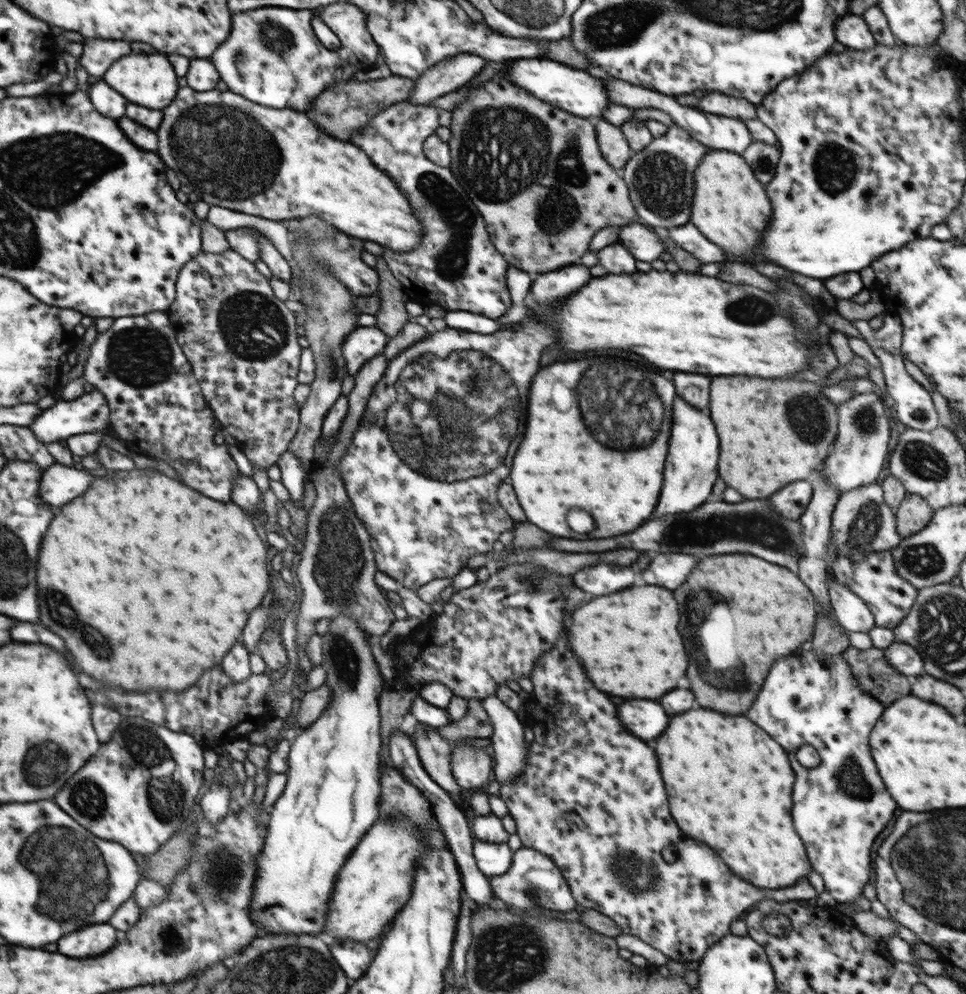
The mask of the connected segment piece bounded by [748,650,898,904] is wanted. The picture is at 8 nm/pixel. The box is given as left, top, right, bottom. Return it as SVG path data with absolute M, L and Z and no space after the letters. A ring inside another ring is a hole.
M799 650L791 653L789 656L790 658L788 658L788 656L778 658L778 660L774 662L774 666L771 666L770 672L768 672L768 676L766 676L764 684L762 684L762 688L760 688L760 692L758 692L758 696L756 696L756 700L752 702L752 708L748 710L748 718L750 718L754 724L758 724L760 728L764 728L764 730L766 730L778 744L782 744L782 748L786 750L786 755L792 766L792 770L794 770L796 780L796 782L794 782L794 792L792 792L792 802L794 802L794 806L792 806L794 828L796 828L798 836L802 838L802 842L806 844L806 852L808 852L808 858L810 858L811 868L824 879L825 890L828 890L839 904L847 903L848 901L858 899L858 897L863 894L863 887L868 882L868 879L870 879L870 854L872 852L872 845L876 838L878 838L880 832L884 830L886 824L892 820L892 816L894 816L894 812L896 812L896 808L898 808L896 802L890 798L888 790L884 788L880 776L878 776L878 770L876 770L876 764L874 760L872 760L871 747L869 744L872 729L874 725L877 724L882 713L884 713L885 706L882 706L876 698L872 698L868 692L864 692L864 690L858 686L858 680L854 678L854 674L852 674L852 670L850 670L850 666L848 666L848 662L844 660L842 654L838 654L838 656L818 656L814 650ZM804 744L812 745L812 747L818 751L822 761L816 768L804 768L796 759L798 750Z

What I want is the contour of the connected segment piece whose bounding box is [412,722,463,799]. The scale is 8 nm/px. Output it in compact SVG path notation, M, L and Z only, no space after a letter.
M417 722L412 732L412 740L426 773L452 797L461 799L463 788L453 778L449 762L452 744L442 739L432 727L420 722Z

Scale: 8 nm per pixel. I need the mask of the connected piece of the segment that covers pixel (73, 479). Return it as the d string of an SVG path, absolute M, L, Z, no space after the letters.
M55 462L42 474L41 490L38 495L48 505L64 506L76 496L84 494L96 478L88 471Z

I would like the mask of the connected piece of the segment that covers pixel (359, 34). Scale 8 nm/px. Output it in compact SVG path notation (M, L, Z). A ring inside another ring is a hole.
M334 2L314 9L261 8L247 10L246 14L233 13L230 36L218 46L214 58L208 58L229 91L262 106L307 112L324 87L334 81L354 79L356 73L374 67L379 46L368 32L366 14L356 4ZM314 16L338 36L341 46L337 50L324 47L318 40L311 24Z

